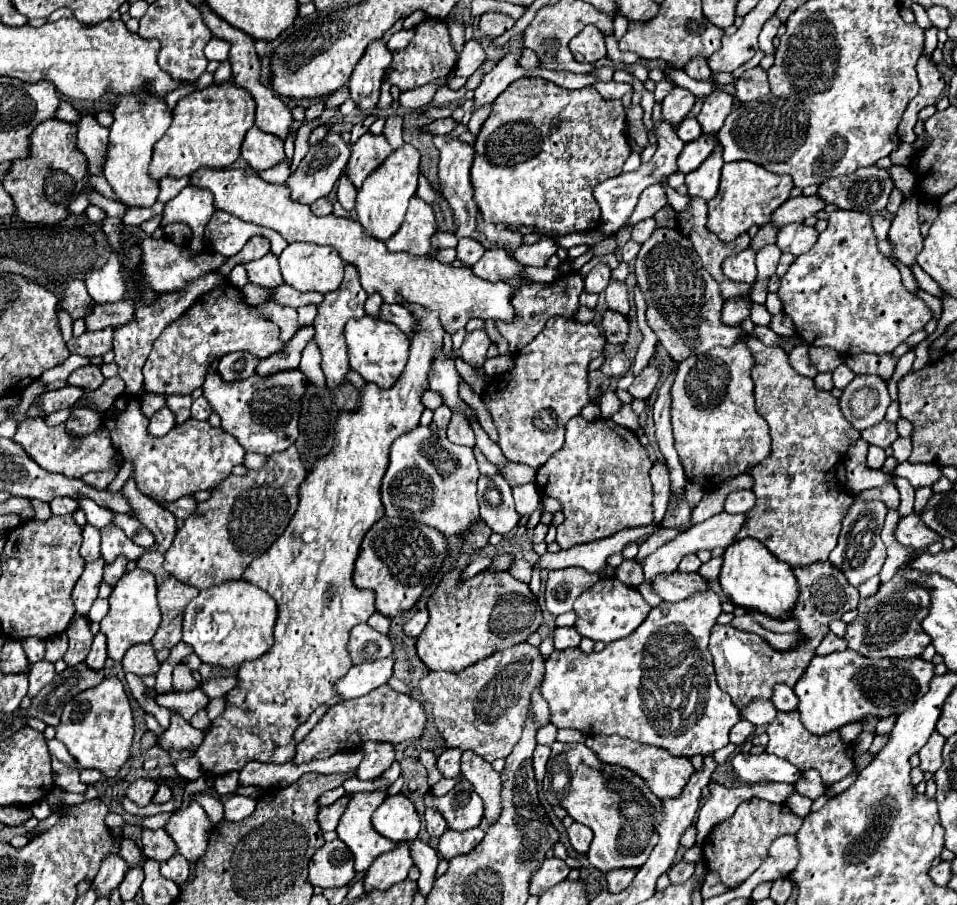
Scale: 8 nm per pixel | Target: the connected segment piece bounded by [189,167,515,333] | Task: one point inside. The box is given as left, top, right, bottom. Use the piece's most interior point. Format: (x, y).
(458, 295)

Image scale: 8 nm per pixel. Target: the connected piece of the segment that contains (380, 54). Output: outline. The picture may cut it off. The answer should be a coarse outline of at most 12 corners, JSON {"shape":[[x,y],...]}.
{"shape":[[383,39],[367,45],[349,79],[357,109],[373,111],[391,63]]}

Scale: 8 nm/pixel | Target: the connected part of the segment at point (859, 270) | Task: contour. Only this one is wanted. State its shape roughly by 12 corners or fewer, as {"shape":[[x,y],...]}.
{"shape":[[835,211],[777,297],[797,335],[891,353],[931,321],[877,249]]}

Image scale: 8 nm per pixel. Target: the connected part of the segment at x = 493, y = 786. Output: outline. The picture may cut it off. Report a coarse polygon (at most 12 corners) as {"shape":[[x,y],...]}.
{"shape":[[463,753],[461,771],[483,799],[483,823],[501,815],[501,777],[491,763]]}

